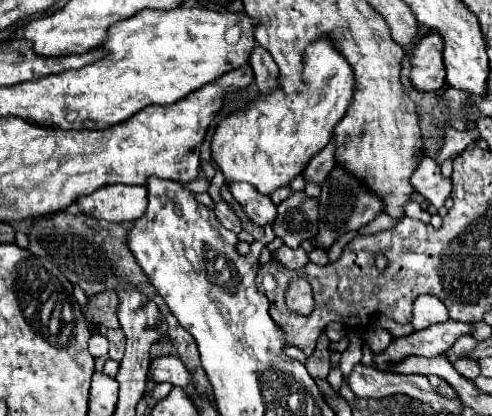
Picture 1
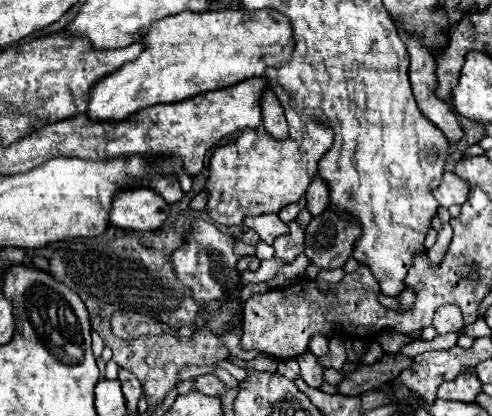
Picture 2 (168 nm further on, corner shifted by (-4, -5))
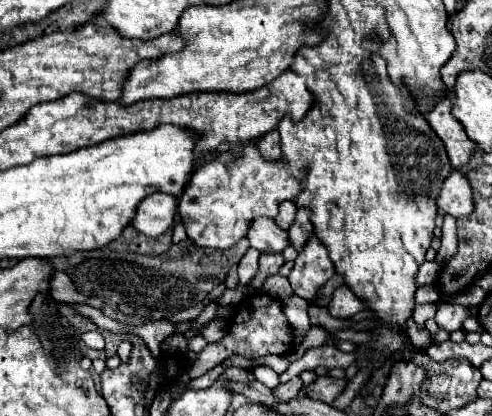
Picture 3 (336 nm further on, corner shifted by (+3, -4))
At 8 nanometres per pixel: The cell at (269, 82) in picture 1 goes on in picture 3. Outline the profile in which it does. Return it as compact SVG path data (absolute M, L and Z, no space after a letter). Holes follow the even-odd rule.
M277 130L265 134L265 136L261 138L261 142L259 142L257 148L259 148L259 154L261 154L265 160L269 160L269 162L277 162L277 160L283 158L283 156L281 156L279 132L277 132Z

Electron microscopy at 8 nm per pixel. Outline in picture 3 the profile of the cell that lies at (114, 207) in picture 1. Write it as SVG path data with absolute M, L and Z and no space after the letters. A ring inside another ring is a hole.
M157 192L139 204L131 224L147 236L161 236L173 226L175 210L177 210L177 200L169 194Z

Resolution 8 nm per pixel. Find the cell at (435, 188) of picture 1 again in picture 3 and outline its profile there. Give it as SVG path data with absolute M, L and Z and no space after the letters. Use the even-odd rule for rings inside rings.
M453 170L451 176L443 182L441 194L437 198L437 206L445 214L451 214L453 218L463 218L473 212L473 208L475 208L473 190L463 172Z

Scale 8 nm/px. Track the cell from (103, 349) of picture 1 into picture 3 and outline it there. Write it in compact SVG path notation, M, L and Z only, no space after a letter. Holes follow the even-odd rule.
M95 330L95 332L85 332L85 334L81 334L81 340L89 346L89 348L95 350L103 350L105 347L105 340L99 332L99 330Z

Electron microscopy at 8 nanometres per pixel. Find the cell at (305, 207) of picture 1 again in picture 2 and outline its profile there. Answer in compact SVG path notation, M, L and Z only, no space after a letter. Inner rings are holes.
M296 219L288 223L288 229L290 231L286 235L282 235L274 241L274 249L276 249L276 257L284 259L286 263L292 263L304 251L306 229L302 229Z

